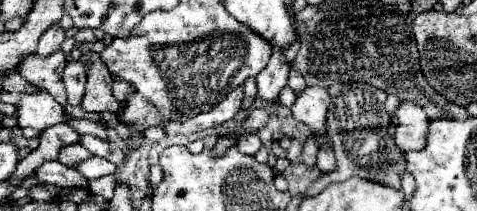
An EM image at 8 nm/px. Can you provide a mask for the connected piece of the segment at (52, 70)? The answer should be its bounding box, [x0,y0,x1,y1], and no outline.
[18,52,66,106]

